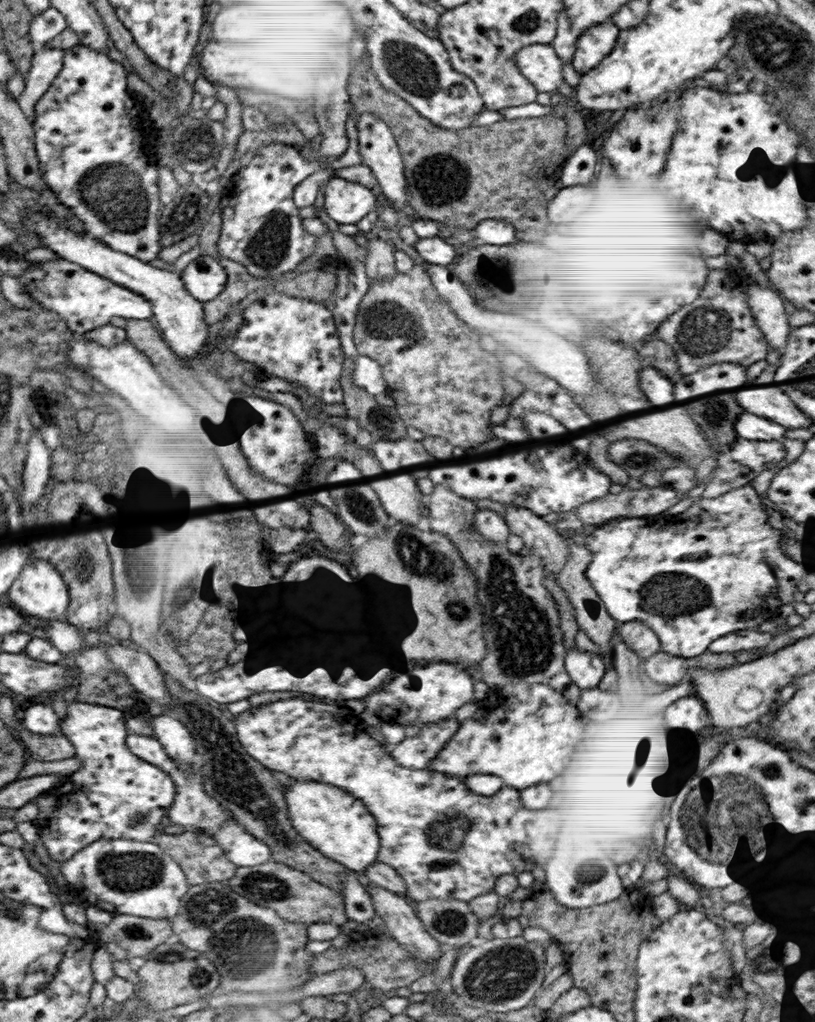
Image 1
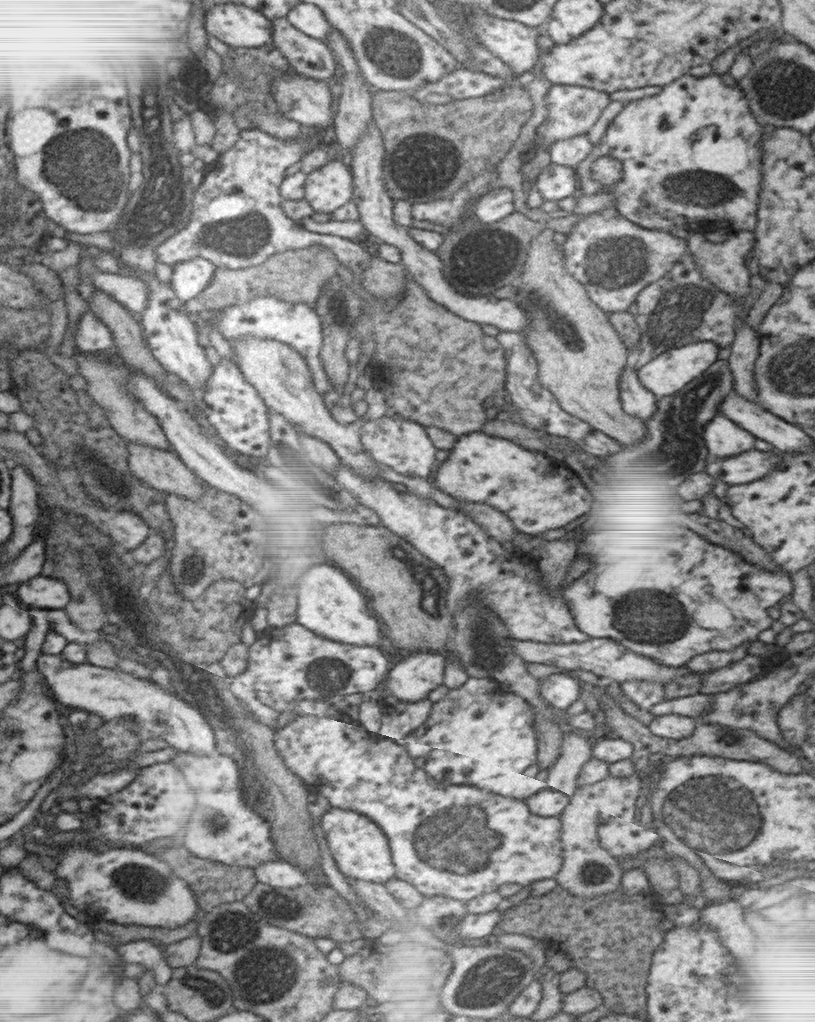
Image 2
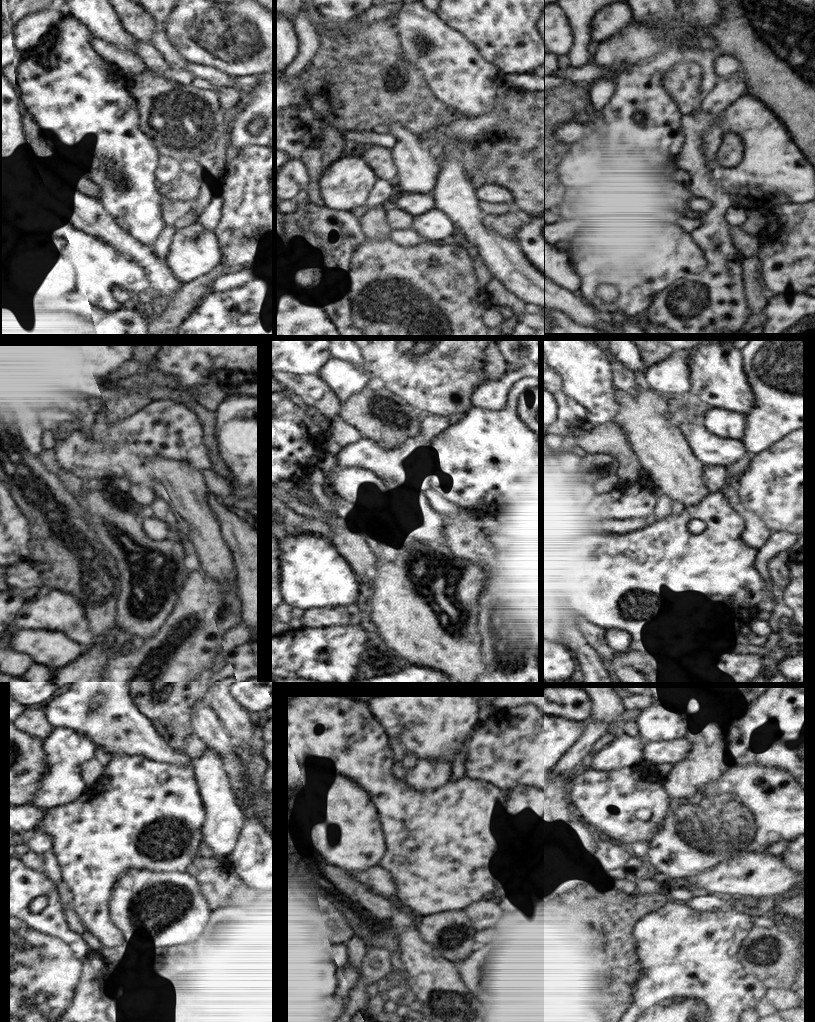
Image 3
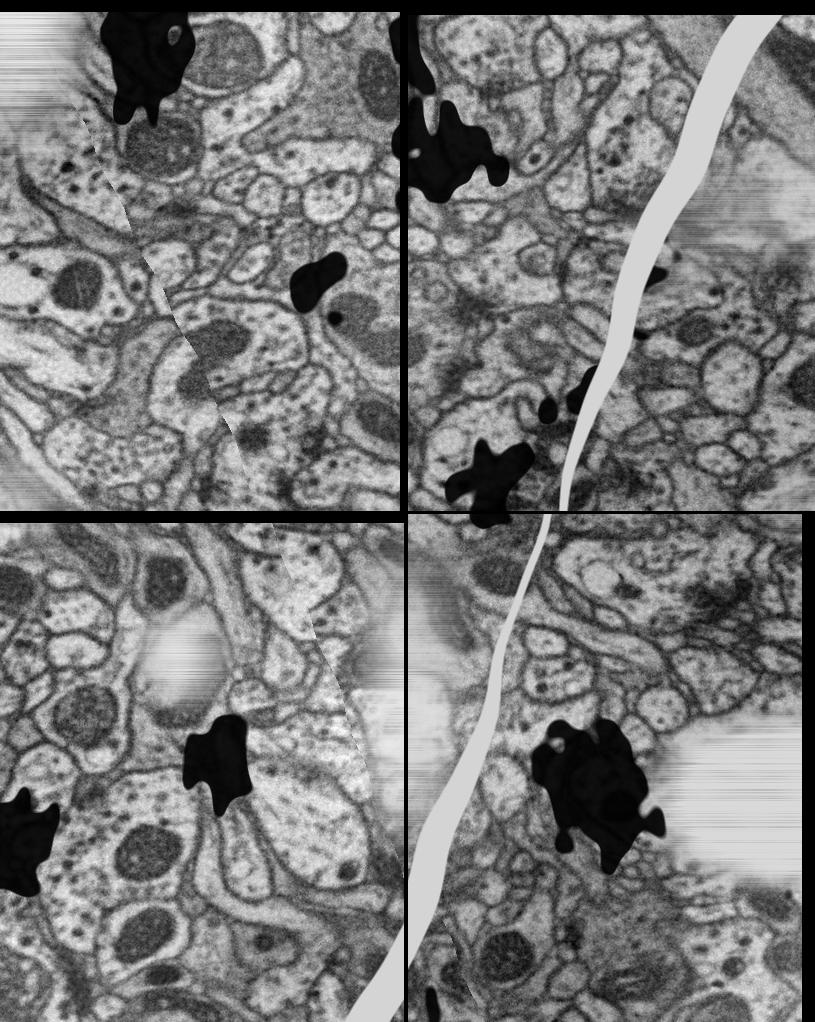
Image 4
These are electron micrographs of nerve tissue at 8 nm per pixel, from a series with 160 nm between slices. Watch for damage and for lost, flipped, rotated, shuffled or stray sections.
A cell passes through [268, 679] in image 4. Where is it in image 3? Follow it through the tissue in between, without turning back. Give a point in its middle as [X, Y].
[251, 556]

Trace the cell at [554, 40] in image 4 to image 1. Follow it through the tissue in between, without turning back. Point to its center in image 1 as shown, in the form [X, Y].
[540, 64]

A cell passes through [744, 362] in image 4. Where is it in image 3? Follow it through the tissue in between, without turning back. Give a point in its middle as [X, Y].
[718, 375]

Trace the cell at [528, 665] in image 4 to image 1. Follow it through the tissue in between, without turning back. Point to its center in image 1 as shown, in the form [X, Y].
[593, 704]

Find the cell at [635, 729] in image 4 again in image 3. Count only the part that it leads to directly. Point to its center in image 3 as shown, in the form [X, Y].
[623, 752]

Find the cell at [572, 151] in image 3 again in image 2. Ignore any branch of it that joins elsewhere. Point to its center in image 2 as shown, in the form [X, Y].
[555, 183]

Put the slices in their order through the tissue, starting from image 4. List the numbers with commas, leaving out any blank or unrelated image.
4, 3, 1, 2

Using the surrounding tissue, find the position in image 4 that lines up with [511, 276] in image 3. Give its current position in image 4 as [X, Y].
[492, 289]

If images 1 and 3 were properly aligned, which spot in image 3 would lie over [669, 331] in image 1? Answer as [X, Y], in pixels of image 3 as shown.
[657, 300]

